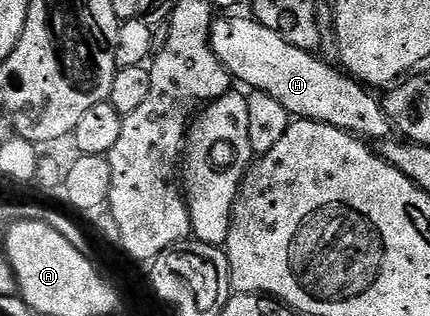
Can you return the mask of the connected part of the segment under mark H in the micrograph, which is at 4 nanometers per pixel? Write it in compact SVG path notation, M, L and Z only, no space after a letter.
M251 16L217 17L212 23L210 44L214 56L218 56L218 60L222 60L224 67L228 69L229 74L239 85L241 82L242 85L248 86L249 91L261 90L274 96L274 100L278 100L278 104L282 104L282 108L286 108L286 112L293 119L321 122L327 126L344 130L347 134L361 140L369 140L368 138L383 140L393 137L394 127L388 118L388 113L384 111L383 101L379 97L375 98L372 95L375 93L369 87L365 86L363 82L357 82L343 69L337 68L335 65L332 67L330 63L315 58L317 55L313 51L294 48L294 44L282 40L282 36L278 36L278 32L270 32L270 28L266 28L255 18Z

